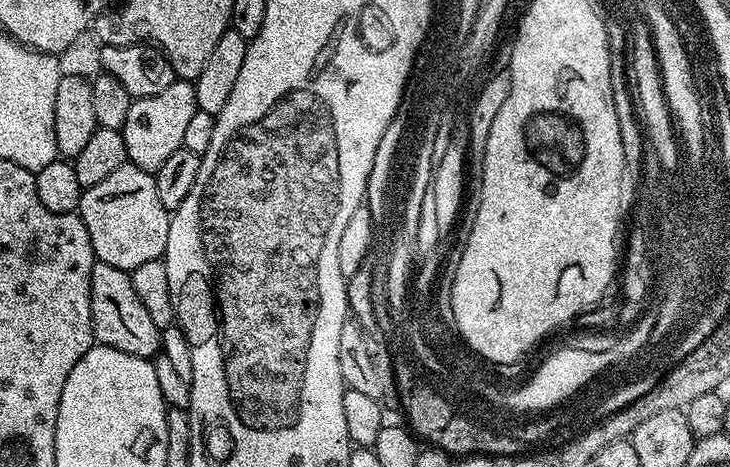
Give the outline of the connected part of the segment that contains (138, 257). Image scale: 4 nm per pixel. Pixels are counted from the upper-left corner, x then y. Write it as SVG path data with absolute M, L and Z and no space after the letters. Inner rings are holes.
M125 162L118 170L114 170L114 174L102 178L102 182L83 189L80 193L78 215L84 221L92 243L92 251L99 263L131 270L142 266L142 262L159 260L163 257L164 247L168 241L169 209L164 208L158 198L155 175L136 167L131 162Z

